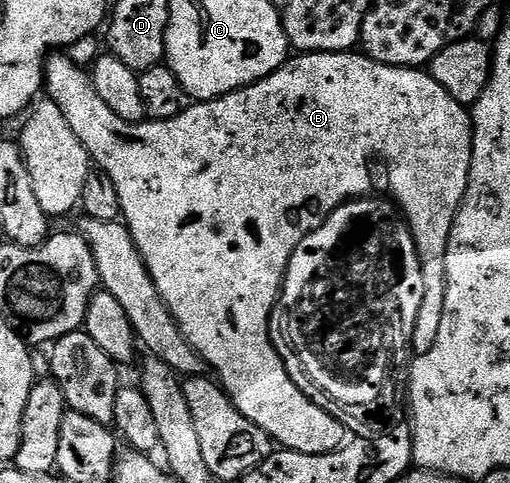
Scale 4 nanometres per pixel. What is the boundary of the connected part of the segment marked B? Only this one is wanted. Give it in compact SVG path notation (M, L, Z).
M54 52L47 57L44 67L48 75L48 94L52 97L53 105L58 106L64 112L72 132L84 144L84 148L90 153L90 161L99 170L103 170L108 176L112 176L112 184L116 184L116 192L120 192L120 208L122 218L130 230L132 240L144 260L144 264L150 269L152 280L160 292L160 296L170 309L170 314L182 330L182 335L194 348L194 353L199 359L202 358L215 370L217 381L230 399L234 401L235 408L244 415L252 424L256 424L279 447L305 454L331 454L334 450L341 450L348 438L346 427L324 412L288 376L280 356L270 339L270 313L274 310L274 303L278 295L282 293L282 284L286 280L286 269L300 244L336 208L340 208L345 202L353 202L356 198L367 197L374 186L374 170L370 165L374 161L383 162L386 165L386 186L390 189L389 197L393 199L399 210L402 211L407 226L410 227L410 235L414 237L416 252L420 260L420 272L424 276L424 300L420 304L420 316L416 316L416 328L414 329L414 341L412 350L415 355L428 352L436 344L436 336L440 336L440 322L444 320L444 292L446 291L446 253L448 252L448 240L452 232L452 224L458 215L458 209L466 195L466 189L470 183L470 165L472 164L472 148L474 147L474 123L469 109L456 101L436 80L422 68L407 68L405 66L385 66L374 62L362 52L343 52L341 54L307 54L299 53L291 57L276 72L272 72L267 78L254 82L242 90L233 90L222 98L213 98L210 102L195 101L187 110L180 112L180 116L172 116L168 120L155 118L145 122L129 122L120 120L94 87L94 79L85 69L74 65L73 60L65 53Z

